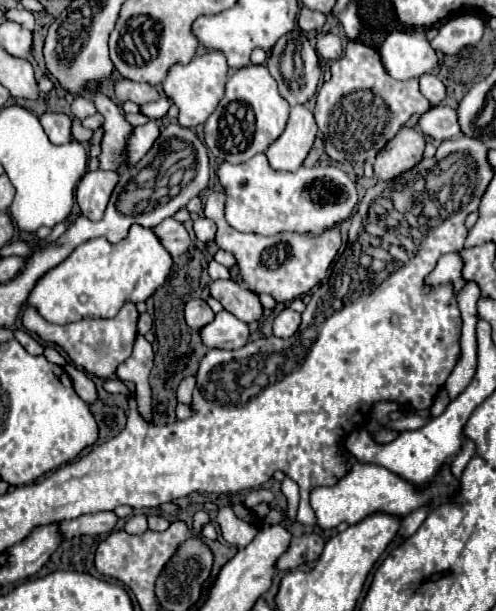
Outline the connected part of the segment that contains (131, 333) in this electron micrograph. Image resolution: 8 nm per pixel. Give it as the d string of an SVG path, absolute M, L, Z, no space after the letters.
M125 303L117 317L111 319L81 319L77 323L69 323L69 325L53 325L49 321L45 321L33 307L27 307L23 311L23 327L31 333L35 333L41 341L45 343L53 343L57 347L61 347L69 359L81 367L85 373L95 375L99 379L111 379L115 377L115 369L119 363L123 363L133 349L135 337L137 337L137 309L133 303Z

